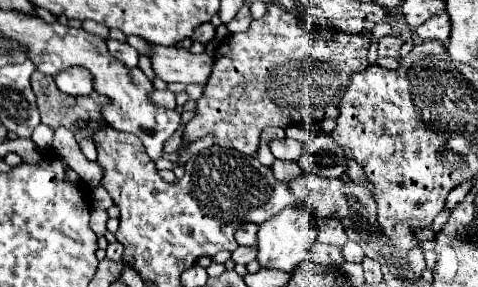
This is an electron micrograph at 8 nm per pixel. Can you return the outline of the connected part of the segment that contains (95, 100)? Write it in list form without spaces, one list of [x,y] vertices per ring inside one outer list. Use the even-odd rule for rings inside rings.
[[[40,71],[32,75],[32,89],[42,123],[54,131],[58,127],[66,127],[68,131],[76,133],[76,125],[78,131],[84,131],[94,121],[102,121],[106,127],[110,127],[106,119],[102,119],[102,107],[106,107],[110,101],[100,93],[90,93],[82,97],[64,95],[62,91],[58,91],[54,79]]]

